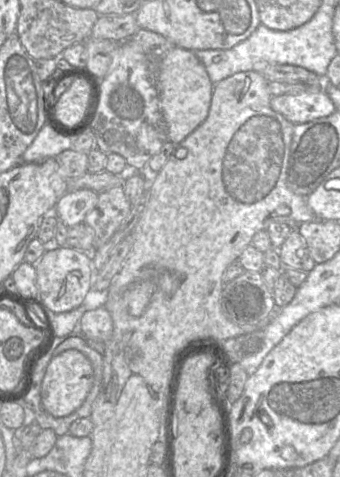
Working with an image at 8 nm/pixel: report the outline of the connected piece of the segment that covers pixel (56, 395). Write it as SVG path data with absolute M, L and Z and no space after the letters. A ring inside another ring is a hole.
M66 350L53 357L47 366L41 385L42 405L52 416L66 417L83 404L92 385L93 368L89 359L78 350Z

